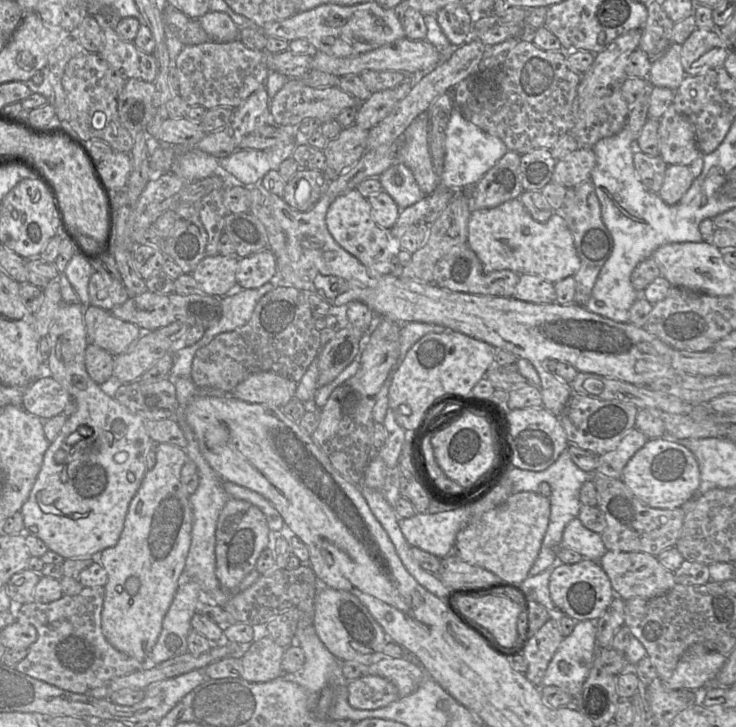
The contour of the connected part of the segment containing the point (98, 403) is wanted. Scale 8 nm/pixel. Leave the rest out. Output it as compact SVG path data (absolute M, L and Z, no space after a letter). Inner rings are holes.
M61 303L55 312L53 321L49 327L48 333L45 337L50 346L50 354L46 364L44 364L45 375L51 375L61 386L69 393L72 400L76 403L77 409L74 413L67 417L65 424L57 437L50 443L48 449L45 452L41 470L36 478L36 481L31 489L28 499L23 504L20 512L24 521L24 533L32 534L40 538L48 547L50 551L53 551L61 555L64 559L80 558L83 556L98 556L104 549L116 545L121 535L124 526L124 520L128 511L130 501L139 489L143 478L147 472L146 468L146 454L148 453L152 443L154 443L148 436L145 429L145 421L141 417L133 414L124 405L120 404L113 397L107 395L102 391L100 386L95 383L87 373L85 366L85 351L89 345L87 338L85 324L83 320L84 306L81 304L68 304ZM84 425L92 431L92 436L89 438L83 438L75 433L76 429Z

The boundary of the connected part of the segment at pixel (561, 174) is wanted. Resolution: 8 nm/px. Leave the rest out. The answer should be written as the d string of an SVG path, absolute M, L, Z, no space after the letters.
M582 147L556 161L551 182L566 188L590 180L596 165L593 147Z

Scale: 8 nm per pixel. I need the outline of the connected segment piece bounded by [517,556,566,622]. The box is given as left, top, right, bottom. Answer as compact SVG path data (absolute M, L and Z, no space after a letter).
M555 556L554 562L547 569L534 576L528 575L521 583L517 584L529 601L534 600L545 606L549 610L550 618L557 618L558 622L559 618L566 614L557 609L551 599L549 579L552 571L562 564L563 562Z

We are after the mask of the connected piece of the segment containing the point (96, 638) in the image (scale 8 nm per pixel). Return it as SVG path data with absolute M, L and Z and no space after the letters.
M104 586L84 587L77 595L63 595L49 603L23 604L16 614L16 621L35 627L37 639L15 669L77 694L86 694L115 677L142 669L141 662L118 651L105 638L101 620L104 597Z

